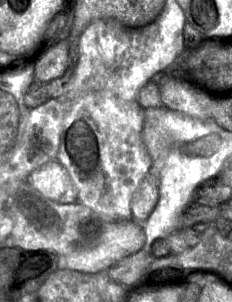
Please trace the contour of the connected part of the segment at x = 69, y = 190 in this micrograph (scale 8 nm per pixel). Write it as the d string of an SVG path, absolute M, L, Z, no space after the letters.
M57 160L33 171L27 182L41 195L57 203L70 204L77 201L77 189Z

